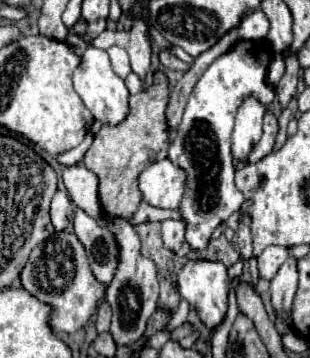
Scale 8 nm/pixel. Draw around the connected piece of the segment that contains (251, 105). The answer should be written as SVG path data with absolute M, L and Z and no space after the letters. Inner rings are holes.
M246 97L238 107L235 117L234 133L232 133L232 155L242 161L248 157L248 151L258 143L262 135L262 119L266 107L256 97Z

